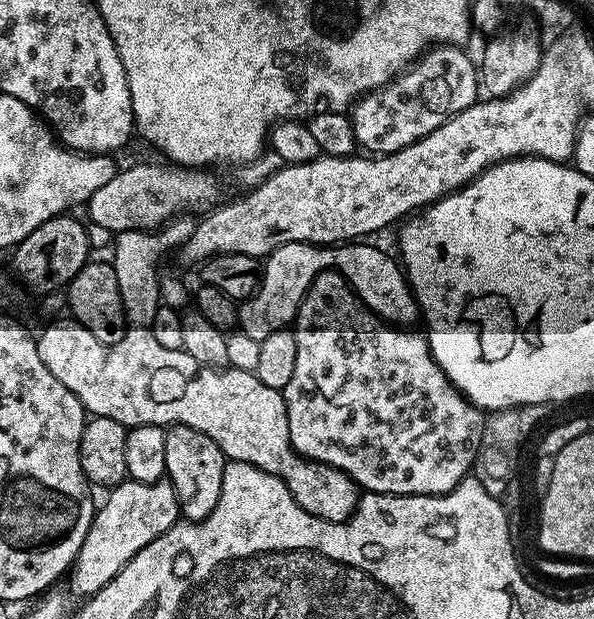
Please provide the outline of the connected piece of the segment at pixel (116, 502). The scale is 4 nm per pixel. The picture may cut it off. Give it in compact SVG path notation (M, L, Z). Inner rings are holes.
M126 477L119 486L108 488L106 495L109 496L102 503L100 500L99 506L94 510L93 520L87 529L87 537L83 537L83 545L79 545L79 553L74 557L73 566L67 572L69 591L73 595L88 597L99 593L99 589L106 587L132 561L135 553L139 553L139 549L151 545L151 541L155 541L155 537L167 533L167 529L171 529L178 523L181 515L177 494L169 484L168 478L154 483L144 483Z

